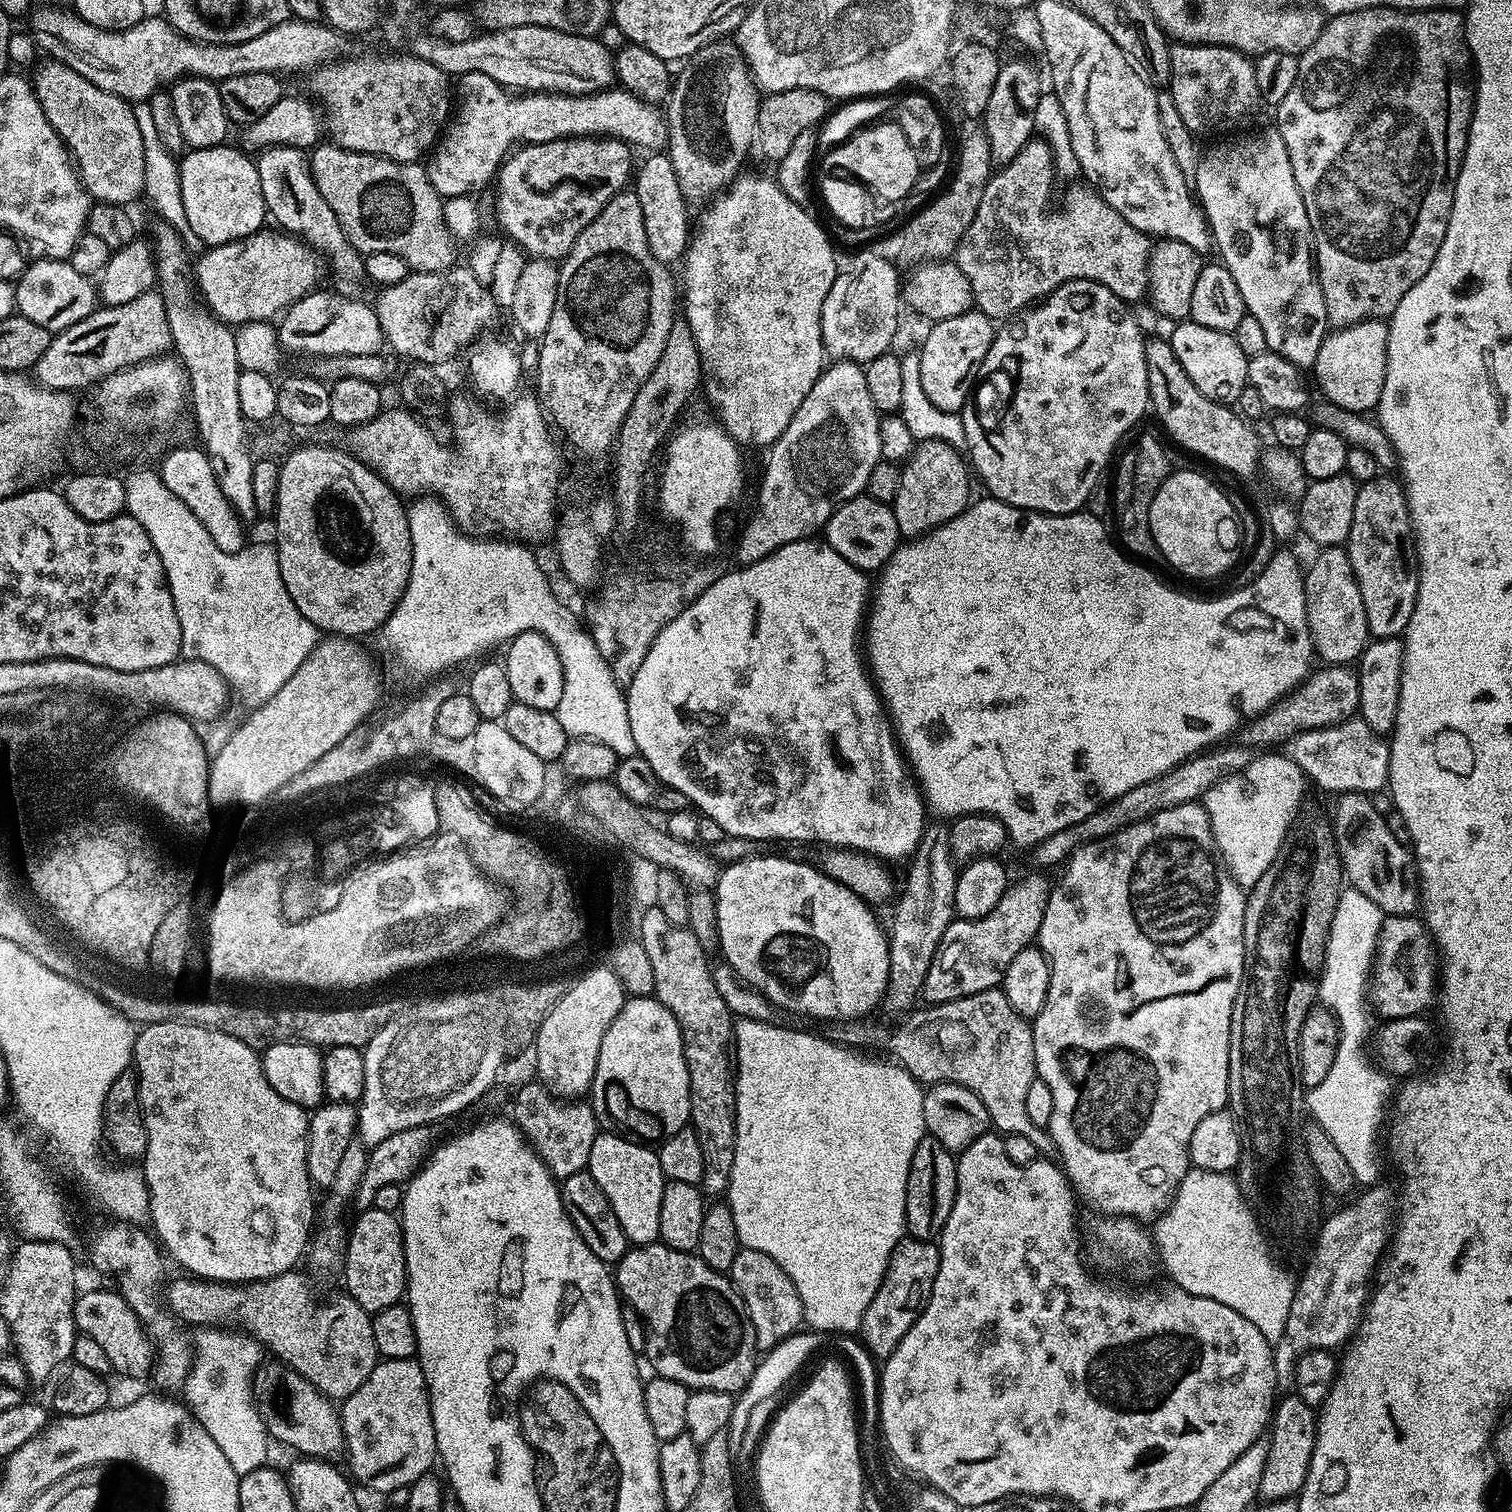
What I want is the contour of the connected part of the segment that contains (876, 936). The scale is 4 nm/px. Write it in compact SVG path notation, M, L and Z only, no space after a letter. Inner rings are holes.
M753 854L744 857L743 860L733 860L719 873L714 887L717 904L717 933L720 935L719 951L723 959L732 967L741 980L746 984L764 992L770 1002L782 1006L788 1012L794 1012L797 1016L811 1016L817 1020L859 1020L867 1017L867 1012L872 1012L883 1001L885 992L888 991L888 939L880 930L875 916L868 908L869 905L863 897L840 884L831 875L819 872L808 864L799 864L796 860L787 860L784 856L760 856Z

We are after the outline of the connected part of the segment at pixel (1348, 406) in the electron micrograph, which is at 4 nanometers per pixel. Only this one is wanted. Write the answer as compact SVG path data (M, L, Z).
M1383 319L1362 320L1345 328L1329 331L1318 350L1314 365L1316 384L1325 401L1334 406L1342 406L1342 410L1371 413L1382 398L1382 382L1386 382L1386 346L1388 345L1388 325Z

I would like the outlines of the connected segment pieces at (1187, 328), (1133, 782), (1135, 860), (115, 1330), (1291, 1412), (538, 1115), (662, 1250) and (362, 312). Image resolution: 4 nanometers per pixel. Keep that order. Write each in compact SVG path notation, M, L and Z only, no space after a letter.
M1180 322L1170 335L1170 343L1174 350L1174 358L1186 370L1186 378L1206 394L1206 398L1218 404L1231 405L1242 394L1242 390L1249 387L1247 366L1249 356L1242 354L1235 335L1222 330L1210 330L1210 326L1202 326L1191 322Z
M995 498L987 499L973 499L964 512L958 514L950 522L938 526L934 531L926 533L925 536L901 543L900 547L896 549L896 553L891 556L879 573L879 576L881 575L880 581L877 584L875 581L874 597L871 599L870 613L866 618L866 658L870 663L870 675L884 701L886 711L895 731L898 733L899 747L906 753L907 763L919 783L927 807L931 811L933 808L934 811L948 816L944 818L965 816L971 812L984 812L988 816L997 816L1006 826L1009 841L1013 845L1016 843L1020 848L1035 849L1044 840L1050 838L1052 834L1082 822L1086 817L1094 814L1100 808L1103 808L1104 805L1118 799L1119 796L1126 794L1127 791L1132 790L1134 787L1142 786L1143 783L1155 780L1160 775L1174 770L1180 763L1190 759L1192 756L1197 756L1205 750L1227 741L1229 739L1227 736L1240 724L1240 712L1244 716L1250 716L1249 718L1260 716L1261 713L1267 712L1273 704L1284 700L1289 693L1299 688L1313 671L1314 649L1312 647L1312 635L1308 629L1308 619L1306 618L1304 572L1302 571L1302 564L1300 568L1294 553L1277 550L1274 552L1273 557L1270 558L1269 565L1248 585L1244 585L1241 588L1233 587L1231 589L1232 592L1226 593L1225 596L1216 596L1213 600L1199 600L1196 596L1187 596L1184 592L1175 592L1174 589L1167 588L1148 569L1151 567L1145 566L1143 563L1125 555L1114 543L1110 532L1110 537L1108 537L1108 532L1104 529L1105 521L1101 517L1091 515L1084 510L1069 512L1066 516L1049 516L1047 512L1032 512L1028 508L1019 508Z
M1200 802L1155 812L1100 840L1083 844L1073 850L1062 870L1064 873L1054 880L1048 893L1038 937L1038 947L1048 960L1050 986L1046 990L1042 1010L1031 1021L1036 1070L1039 1079L1050 1086L1050 1094L1054 1098L1054 1114L1047 1129L1060 1151L1062 1167L1081 1197L1084 1195L1086 1199L1093 1200L1100 1207L1099 1211L1109 1216L1129 1216L1132 1220L1155 1222L1168 1211L1182 1178L1190 1170L1190 1134L1194 1134L1198 1122L1202 1122L1206 1114L1225 1111L1228 1102L1230 1022L1232 1007L1244 977L1246 892L1220 856L1208 812Z
M92 1288L89 1292L81 1291L77 1295L76 1305L72 1310L77 1333L94 1338L94 1342L102 1346L106 1358L110 1358L112 1367L117 1373L125 1372L128 1376L140 1376L144 1372L145 1375L154 1363L150 1342L140 1325L140 1320L122 1299L119 1291L111 1291Z
M1285 1395L1275 1405L1274 1417L1270 1422L1270 1458L1266 1460L1266 1470L1262 1472L1260 1487L1260 1496L1265 1501L1287 1500L1299 1493L1306 1482L1306 1474L1314 1454L1317 1423L1317 1409L1298 1395Z
M533 1082L517 1090L510 1116L557 1181L562 1182L570 1174L578 1174L587 1169L590 1146L594 1146L598 1135L596 1115L591 1103L565 1102L545 1084Z
M657 1242L629 1247L628 1253L614 1266L614 1279L616 1290L620 1293L623 1303L638 1313L646 1325L644 1352L646 1357L648 1356L649 1362L652 1363L653 1369L651 1371L655 1375L674 1378L674 1382L682 1382L690 1390L705 1388L706 1390L722 1390L733 1394L739 1394L743 1391L747 1383L750 1382L751 1374L758 1363L756 1335L754 1334L754 1326L746 1314L746 1306L739 1294L736 1293L736 1287L733 1286L731 1279L725 1273L715 1272L710 1266L706 1266L706 1262L701 1260L699 1255L667 1248L664 1244Z
M323 290L308 293L283 313L278 324L278 335L280 347L285 353L305 352L308 356L332 356L331 358L377 354L381 351L380 346L385 343L371 303L363 304L340 292Z

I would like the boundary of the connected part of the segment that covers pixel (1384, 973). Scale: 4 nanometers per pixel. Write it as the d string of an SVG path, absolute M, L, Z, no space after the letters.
M1389 916L1380 928L1370 998L1389 1020L1419 1016L1438 1000L1438 981L1442 976L1442 956L1423 919L1413 916Z

